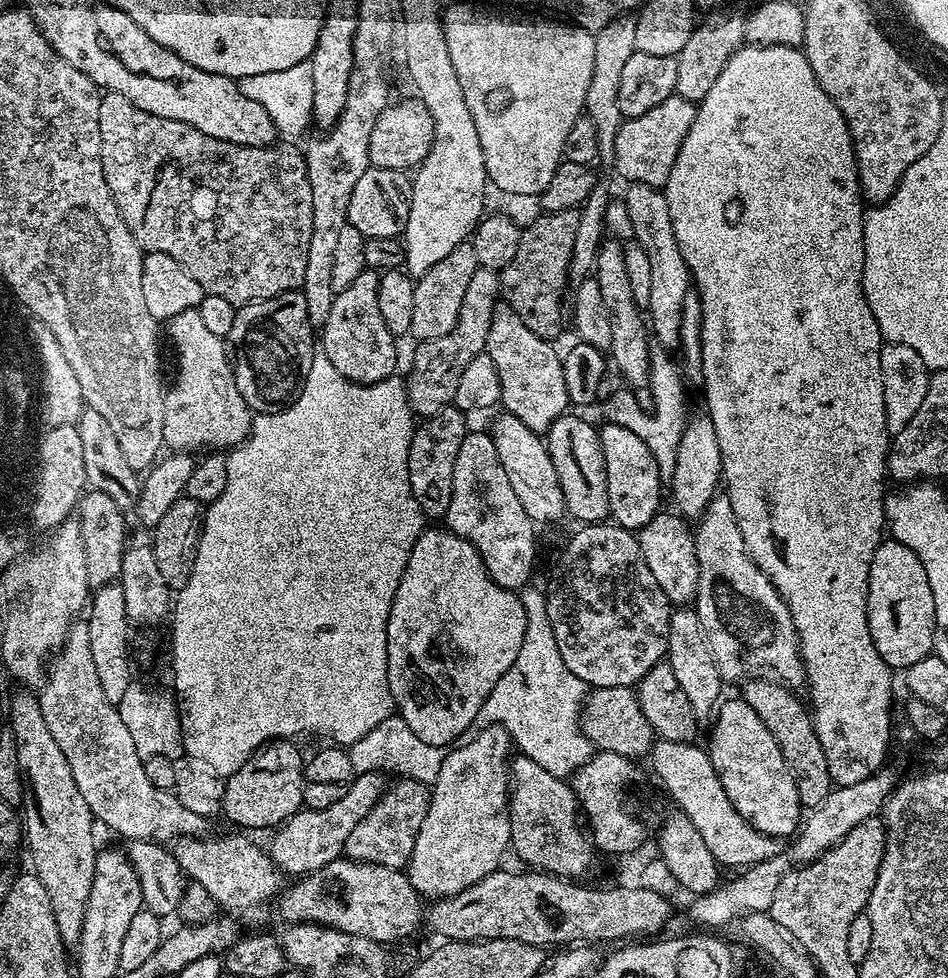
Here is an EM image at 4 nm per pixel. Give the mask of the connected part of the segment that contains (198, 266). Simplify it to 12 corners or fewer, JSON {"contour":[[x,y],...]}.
{"contour":[[101,95],[145,253],[237,306],[303,285],[304,153]]}

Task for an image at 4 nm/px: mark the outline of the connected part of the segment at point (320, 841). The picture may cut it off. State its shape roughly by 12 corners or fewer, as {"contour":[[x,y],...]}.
{"contour":[[361,772],[329,808],[304,808],[271,833],[281,873],[309,876],[346,838],[386,791]]}

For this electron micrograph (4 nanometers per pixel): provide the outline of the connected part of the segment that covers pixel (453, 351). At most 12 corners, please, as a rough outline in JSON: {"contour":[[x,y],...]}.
{"contour":[[476,268],[458,323],[415,345],[408,406],[427,418],[455,401],[487,349],[499,272]]}

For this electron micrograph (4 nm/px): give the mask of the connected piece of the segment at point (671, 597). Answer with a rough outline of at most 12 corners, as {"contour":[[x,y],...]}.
{"contour":[[661,510],[640,529],[642,558],[669,604],[698,590],[689,521]]}

